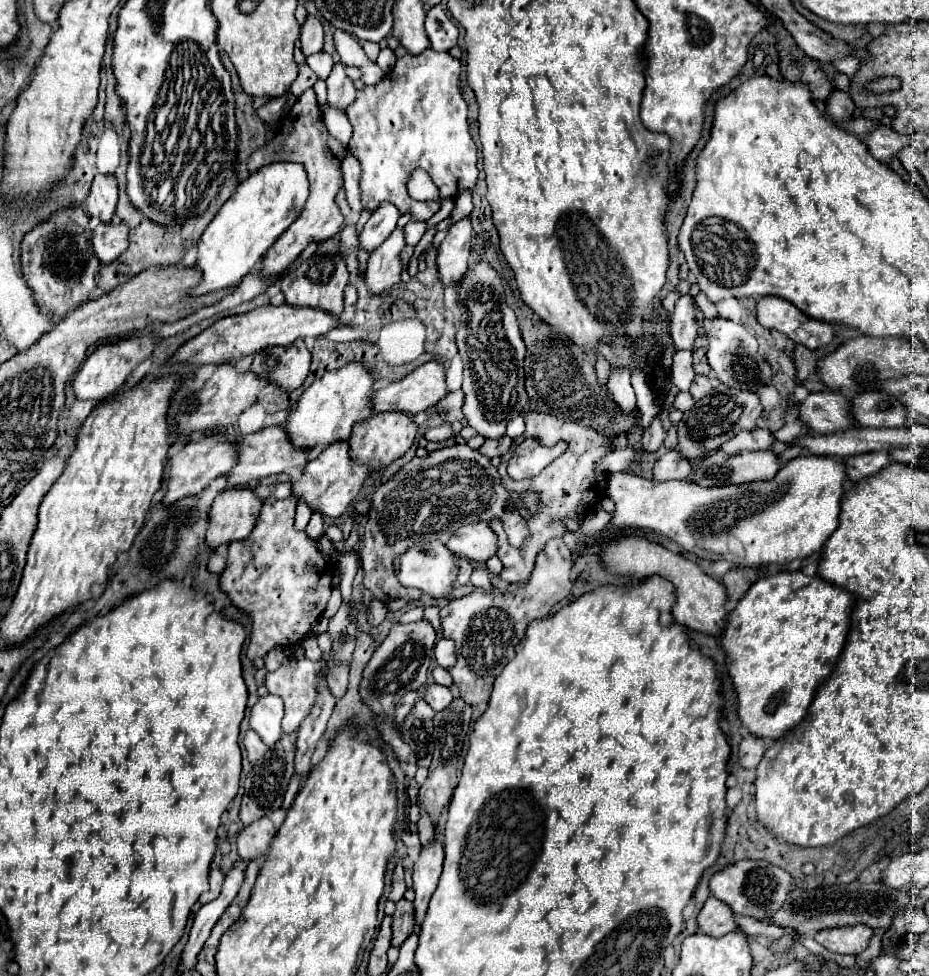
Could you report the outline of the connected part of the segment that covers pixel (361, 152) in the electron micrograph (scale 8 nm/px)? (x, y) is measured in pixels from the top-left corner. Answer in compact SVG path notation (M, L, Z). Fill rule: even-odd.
M427 49L421 55L406 54L397 61L397 69L389 71L377 85L365 85L357 91L357 101L349 105L347 117L353 125L353 137L349 143L349 153L361 163L361 205L373 213L383 201L395 205L399 215L409 213L413 221L431 219L441 203L439 201L413 201L407 193L407 179L413 169L423 169L429 173L433 183L439 187L441 199L455 199L461 191L473 191L477 181L477 147L469 133L467 123L467 103L459 93L459 61L450 53L443 55L433 49Z

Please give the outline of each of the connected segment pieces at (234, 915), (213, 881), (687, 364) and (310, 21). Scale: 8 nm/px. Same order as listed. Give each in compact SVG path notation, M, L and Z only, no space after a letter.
M231 903L229 909L225 909L225 913L221 915L221 919L219 919L217 925L213 927L213 931L211 931L211 935L209 935L209 939L207 939L205 945L207 945L207 947L217 947L221 935L223 935L239 917L241 917L241 907L239 907L237 903Z
M211 869L209 871L209 891L207 893L203 893L201 897L199 897L199 901L201 903L209 903L209 901L213 901L213 899L217 899L217 895L221 893L221 883L223 883L223 879L225 879L225 873L223 871L219 871L219 869Z
M675 351L673 353L673 367L671 367L671 381L679 391L689 391L689 385L695 377L691 367L691 351Z
M307 17L301 29L301 49L305 55L313 55L323 49L323 25L317 17Z

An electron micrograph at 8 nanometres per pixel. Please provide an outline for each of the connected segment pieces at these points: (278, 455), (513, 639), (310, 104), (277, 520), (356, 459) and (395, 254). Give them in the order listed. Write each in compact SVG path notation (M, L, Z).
M277 425L265 427L251 435L239 435L235 441L237 441L237 465L225 475L229 485L247 485L249 481L283 473L289 467L305 465L309 455L309 451L299 451L297 447L293 447L289 443L289 437L285 435L285 429Z
M561 537L549 539L543 551L537 555L535 569L527 581L525 587L521 587L517 593L507 595L497 589L483 591L475 589L473 593L449 601L441 609L441 621L443 621L443 637L449 637L455 641L455 653L457 661L449 669L453 683L461 691L461 699L469 705L487 703L493 691L495 677L503 671L503 667L515 657L515 647L525 637L525 629L531 621L549 617L553 605L569 597L571 593L571 579L569 571L573 565L573 553L563 543Z
M309 89L289 109L289 117L285 117L281 121L279 131L275 133L273 141L267 145L267 149L263 149L261 155L263 157L257 157L257 155L255 155L255 159L251 157L251 165L247 165L249 173L255 173L257 169L261 169L263 165L269 165L269 163L291 161L291 163L301 163L305 167L305 173L309 179L309 199L305 203L303 211L299 213L295 223L291 223L291 227L285 231L285 235L281 235L281 239L277 239L277 243L273 243L273 247L265 253L265 257L261 261L261 275L271 279L271 277L283 275L311 241L323 241L323 239L329 239L339 233L339 229L343 225L343 215L341 215L339 207L335 205L335 195L343 187L341 161L345 159L345 149L339 145L339 141L335 141L327 133L323 115L321 115L317 99L315 99L315 91Z
M269 497L263 501L251 535L245 541L229 545L227 567L219 577L219 589L237 609L251 617L249 659L265 657L273 647L297 645L311 633L331 595L333 565L321 557L315 541L311 541L305 531L293 527L293 521L295 499Z
M377 413L371 419L357 423L353 429L353 435L349 439L349 455L353 457L353 463L365 465L371 471L379 471L381 467L387 467L395 459L403 457L405 451L413 445L413 439L417 435L417 425L413 425L411 417L405 413Z
M395 229L393 235L369 257L365 283L373 295L383 295L387 289L399 283L401 279L401 261L399 253L405 247L403 231Z

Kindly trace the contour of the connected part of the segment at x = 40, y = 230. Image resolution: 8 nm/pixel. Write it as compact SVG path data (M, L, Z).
M69 207L53 215L49 221L37 225L33 231L29 231L21 243L21 271L27 279L27 285L33 289L37 307L41 311L49 311L55 317L65 317L69 311L77 309L83 301L87 301L89 293L97 287L95 271L101 267L97 263L97 257L93 255L93 245L89 243L89 217L81 207Z

